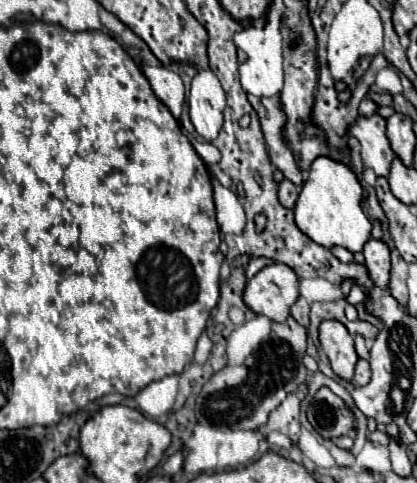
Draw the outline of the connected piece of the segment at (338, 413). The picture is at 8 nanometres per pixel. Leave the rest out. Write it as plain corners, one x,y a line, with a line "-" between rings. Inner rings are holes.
328,387
318,389
318,393
314,395
306,409
306,417
310,425
316,429
316,433
320,433
324,439
348,435
354,425
352,411

